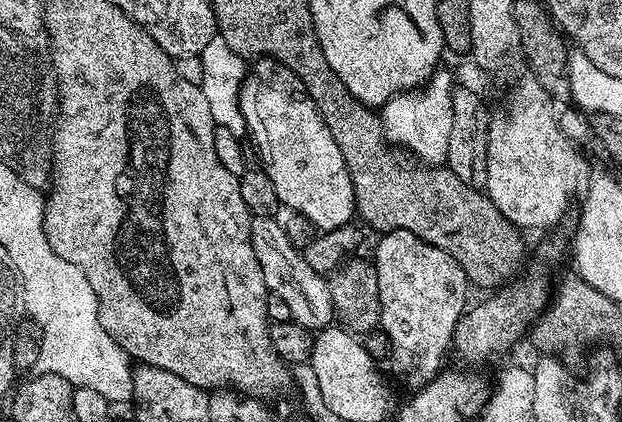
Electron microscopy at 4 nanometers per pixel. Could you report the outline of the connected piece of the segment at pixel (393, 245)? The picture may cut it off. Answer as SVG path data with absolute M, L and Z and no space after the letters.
M389 230L375 246L373 265L377 272L377 292L381 300L381 316L379 326L387 333L391 341L389 362L395 365L395 370L411 385L412 391L422 390L423 387L444 369L443 357L447 350L452 349L457 320L468 309L467 290L469 283L461 264L449 256L441 248L433 248L425 240L413 236L413 232L404 230Z

